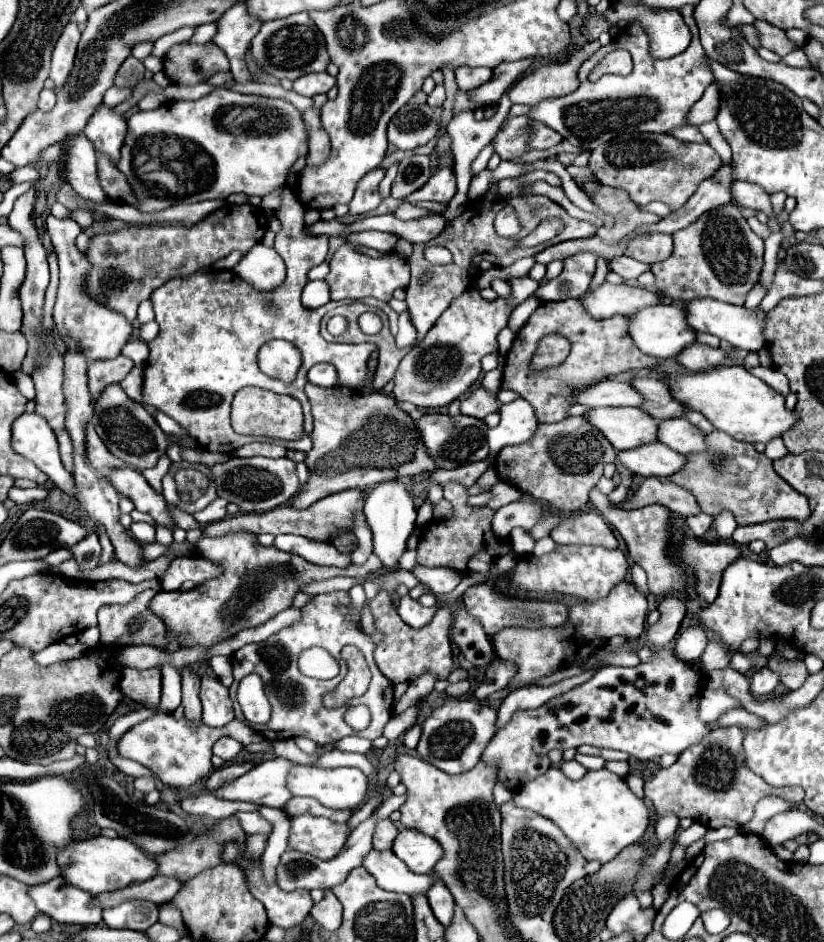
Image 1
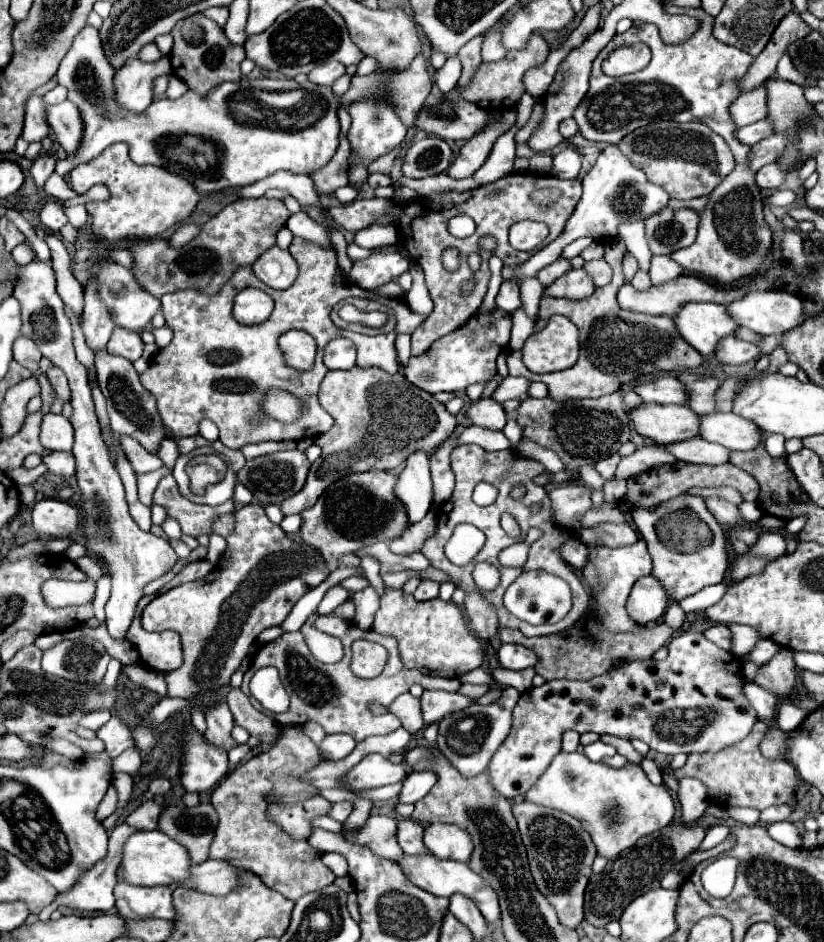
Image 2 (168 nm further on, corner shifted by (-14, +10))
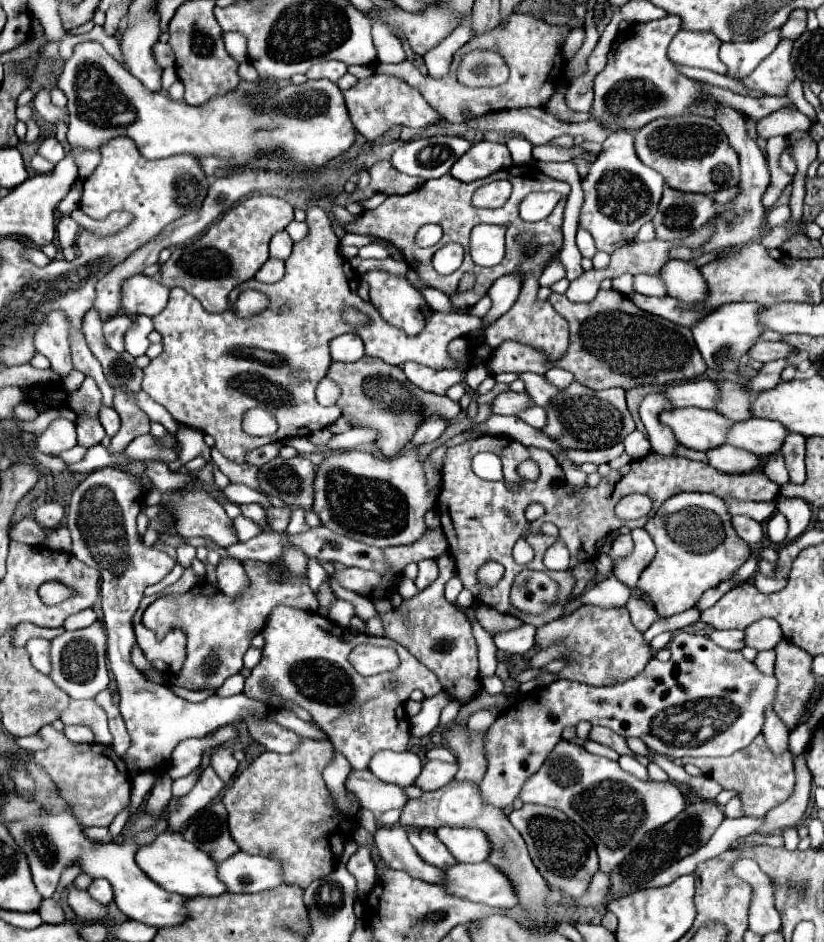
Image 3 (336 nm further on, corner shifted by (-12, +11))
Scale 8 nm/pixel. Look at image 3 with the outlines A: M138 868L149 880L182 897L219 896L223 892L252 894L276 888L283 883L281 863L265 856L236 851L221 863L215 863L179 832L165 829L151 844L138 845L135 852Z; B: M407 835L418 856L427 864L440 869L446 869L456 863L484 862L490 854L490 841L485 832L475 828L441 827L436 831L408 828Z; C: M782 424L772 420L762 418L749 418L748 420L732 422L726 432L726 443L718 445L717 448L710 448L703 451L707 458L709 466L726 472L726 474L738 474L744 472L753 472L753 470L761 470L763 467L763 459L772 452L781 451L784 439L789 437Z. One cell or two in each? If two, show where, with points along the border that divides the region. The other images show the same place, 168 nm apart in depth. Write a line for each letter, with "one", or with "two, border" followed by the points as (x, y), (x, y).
A: two, border (217, 863), (216, 876), (227, 891)
B: two, border (433, 831), (437, 839), (457, 862)
C: two, border (726, 443), (750, 451), (762, 459)

